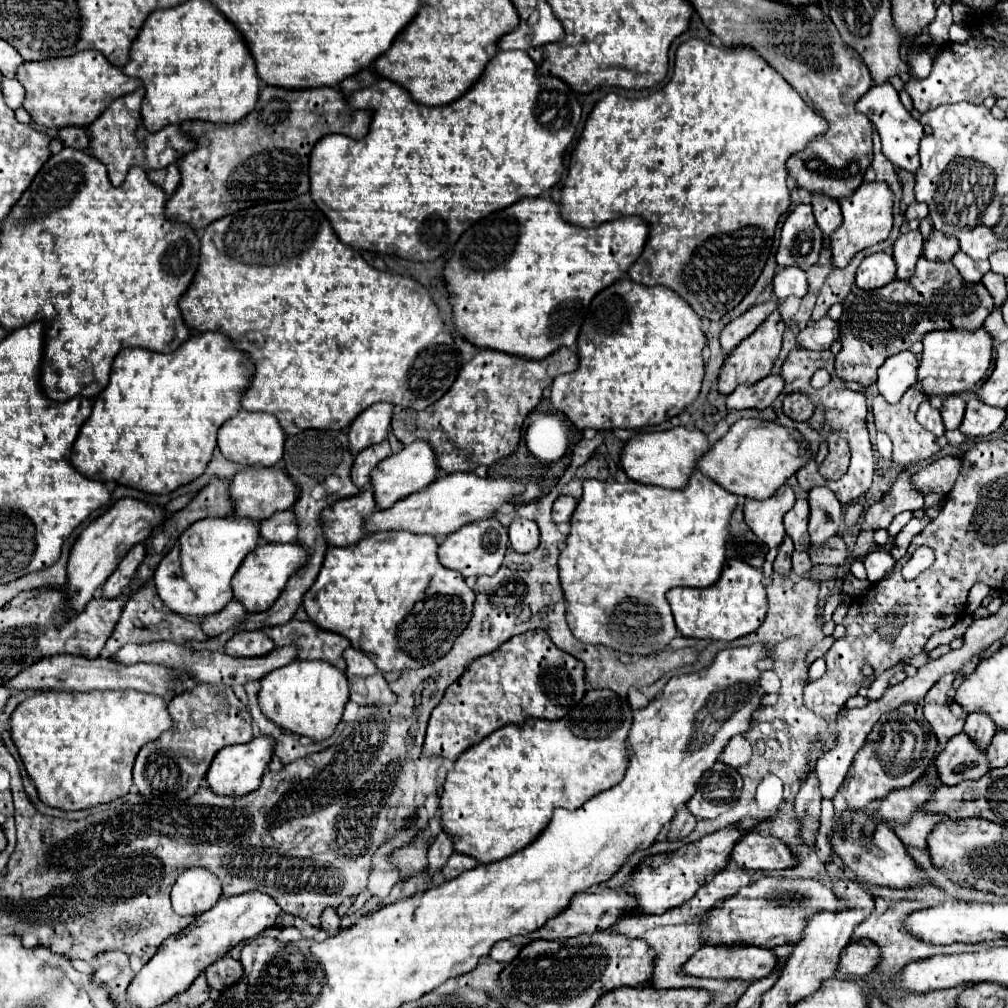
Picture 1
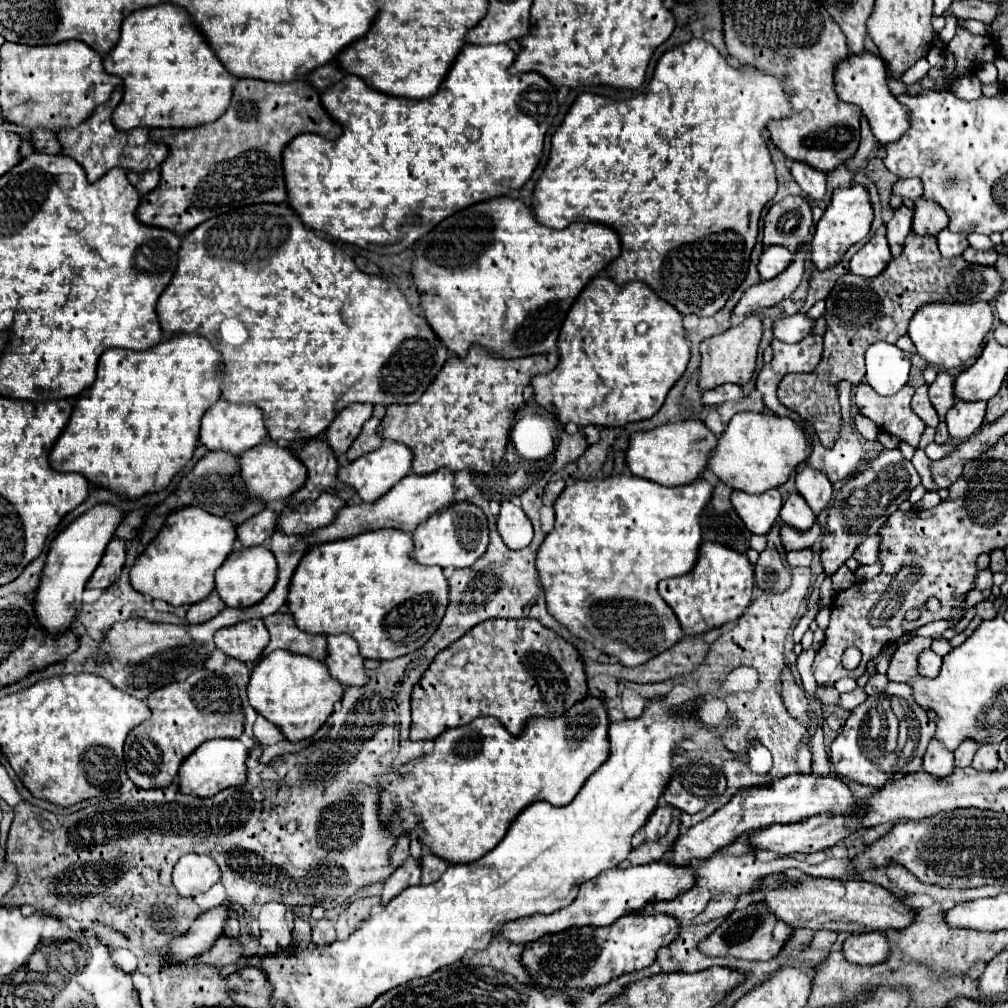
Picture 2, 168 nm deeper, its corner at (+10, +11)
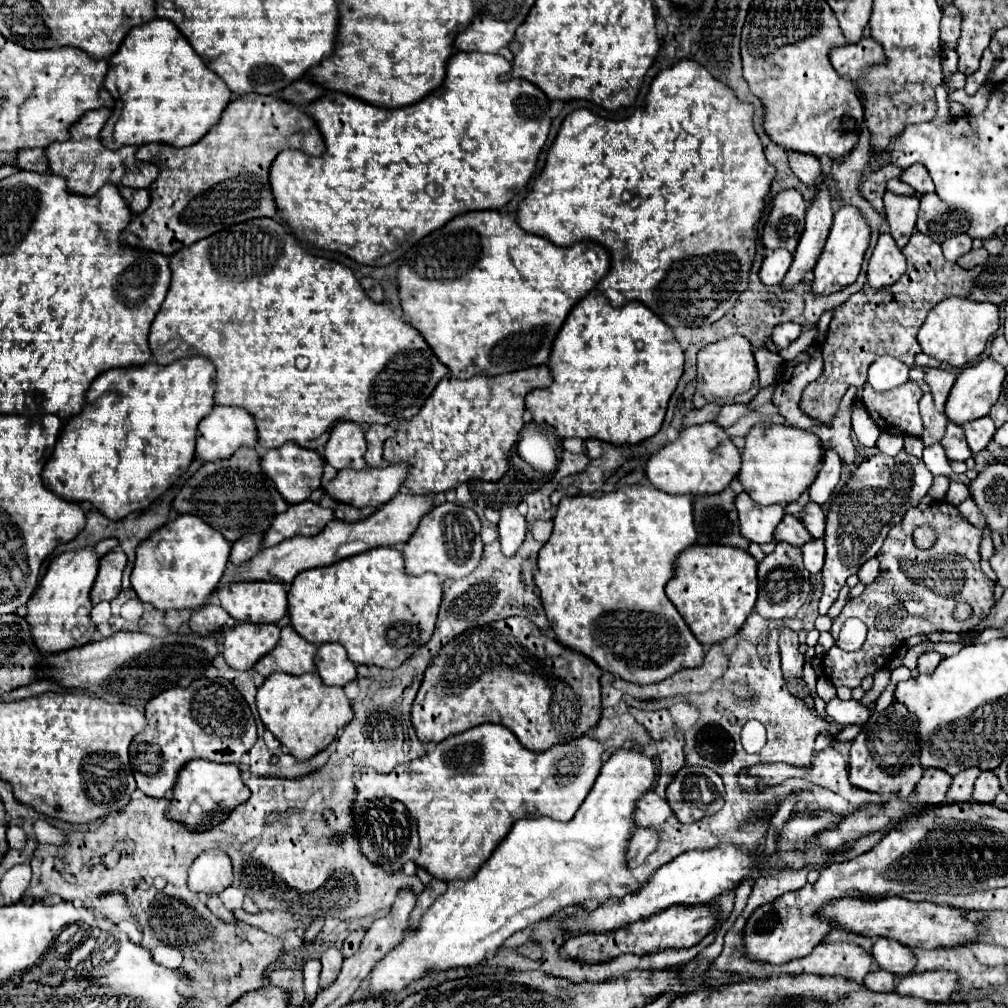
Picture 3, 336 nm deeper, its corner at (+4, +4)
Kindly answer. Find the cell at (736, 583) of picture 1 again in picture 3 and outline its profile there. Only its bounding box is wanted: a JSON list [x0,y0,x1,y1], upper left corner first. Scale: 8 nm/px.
[666,545,758,645]

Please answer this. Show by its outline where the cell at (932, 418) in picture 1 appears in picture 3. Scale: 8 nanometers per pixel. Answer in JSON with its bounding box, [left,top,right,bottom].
[920,393,948,447]

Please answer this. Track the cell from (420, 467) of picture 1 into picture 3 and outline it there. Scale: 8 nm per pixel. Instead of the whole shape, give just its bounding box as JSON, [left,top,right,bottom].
[324,461,410,507]

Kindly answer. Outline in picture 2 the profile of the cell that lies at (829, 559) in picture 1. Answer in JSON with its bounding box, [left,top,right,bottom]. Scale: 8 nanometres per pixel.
[780,522,822,552]

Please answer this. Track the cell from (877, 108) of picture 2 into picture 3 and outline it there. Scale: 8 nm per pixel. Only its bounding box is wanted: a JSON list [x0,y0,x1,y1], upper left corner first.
[830,37,886,93]

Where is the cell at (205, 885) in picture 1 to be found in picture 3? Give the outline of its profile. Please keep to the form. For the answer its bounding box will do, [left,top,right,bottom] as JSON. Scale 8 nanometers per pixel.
[188,851,232,895]

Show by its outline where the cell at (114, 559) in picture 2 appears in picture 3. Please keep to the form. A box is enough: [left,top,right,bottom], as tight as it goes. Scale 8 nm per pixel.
[92,551,126,603]

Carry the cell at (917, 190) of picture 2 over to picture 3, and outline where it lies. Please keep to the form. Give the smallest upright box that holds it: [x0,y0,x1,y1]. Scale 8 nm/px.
[900,165,934,195]

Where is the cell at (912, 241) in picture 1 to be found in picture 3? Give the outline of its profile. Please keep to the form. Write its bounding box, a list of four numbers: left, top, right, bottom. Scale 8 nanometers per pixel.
[884,191,918,249]

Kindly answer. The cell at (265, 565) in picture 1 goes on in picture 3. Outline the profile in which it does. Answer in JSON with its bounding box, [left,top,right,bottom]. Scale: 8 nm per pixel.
[216,581,288,623]

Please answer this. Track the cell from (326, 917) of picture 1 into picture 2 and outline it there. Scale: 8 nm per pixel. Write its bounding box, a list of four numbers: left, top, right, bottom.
[312,920,336,946]

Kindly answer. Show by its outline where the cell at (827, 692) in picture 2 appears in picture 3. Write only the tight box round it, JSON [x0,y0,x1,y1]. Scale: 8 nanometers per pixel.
[816,677,836,701]

